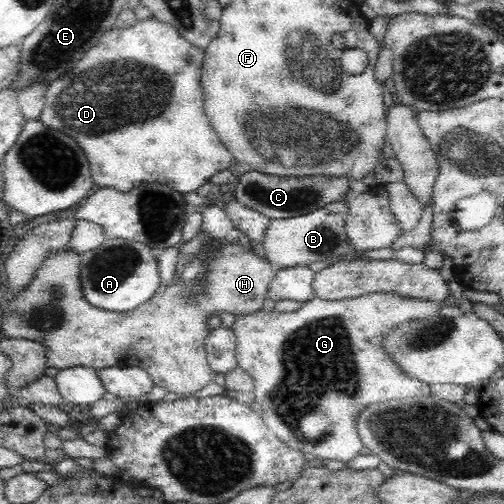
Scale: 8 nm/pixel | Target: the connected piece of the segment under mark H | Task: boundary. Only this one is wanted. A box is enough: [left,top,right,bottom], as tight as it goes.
[2,232,276,397]

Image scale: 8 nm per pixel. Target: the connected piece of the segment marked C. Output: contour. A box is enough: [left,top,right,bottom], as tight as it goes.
[236,171,350,220]

